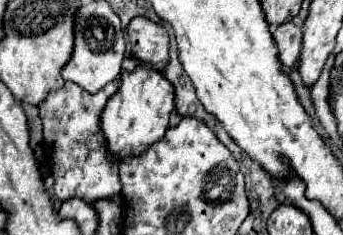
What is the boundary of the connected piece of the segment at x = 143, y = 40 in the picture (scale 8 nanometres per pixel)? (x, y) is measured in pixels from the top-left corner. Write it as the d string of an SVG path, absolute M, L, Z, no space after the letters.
M137 16L129 24L129 40L133 44L133 56L145 64L161 68L169 62L169 34L161 24Z

